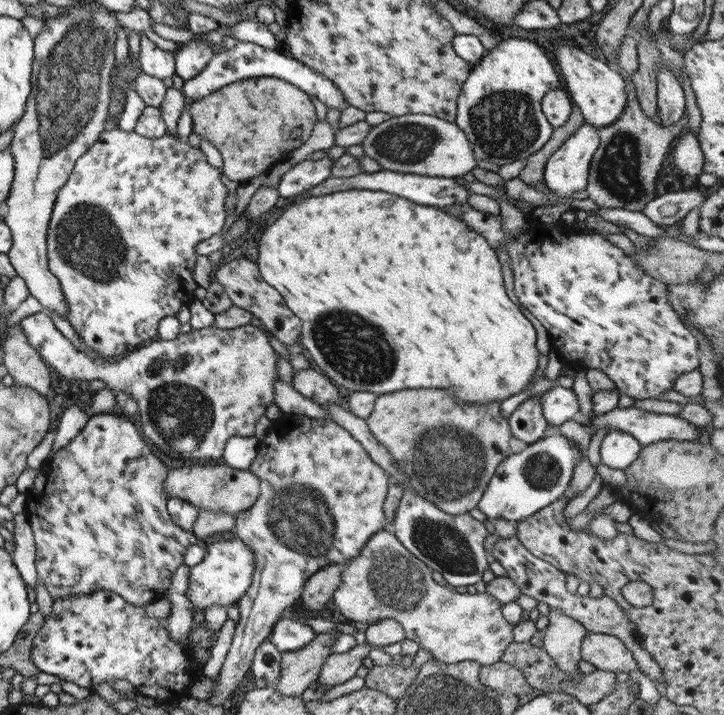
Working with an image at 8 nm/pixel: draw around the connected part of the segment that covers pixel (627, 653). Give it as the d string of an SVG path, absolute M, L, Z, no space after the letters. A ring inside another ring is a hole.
M588 633L581 642L581 660L611 673L639 669L631 650L616 636Z

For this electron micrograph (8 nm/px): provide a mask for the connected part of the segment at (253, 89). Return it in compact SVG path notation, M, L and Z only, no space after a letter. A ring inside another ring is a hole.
M273 76L244 78L223 86L220 90L194 101L190 105L190 116L192 116L192 132L208 140L220 151L223 158L221 172L224 172L228 180L240 184L266 172L272 164L282 158L283 152L290 152L302 146L318 122L314 105L306 92L290 82ZM294 128L300 128L302 133L297 138L290 138L290 132Z

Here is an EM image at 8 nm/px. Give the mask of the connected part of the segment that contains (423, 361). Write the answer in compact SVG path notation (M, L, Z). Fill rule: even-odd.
M354 189L314 195L288 205L285 212L264 230L256 263L261 277L283 296L288 308L302 320L300 341L310 358L320 370L324 370L328 379L349 392L368 392L380 396L416 388L448 388L454 392L454 400L484 406L490 402L503 402L528 389L531 378L537 372L539 351L536 348L536 331L504 289L502 265L498 262L496 250L485 236L444 208L418 206L397 194L378 190Z

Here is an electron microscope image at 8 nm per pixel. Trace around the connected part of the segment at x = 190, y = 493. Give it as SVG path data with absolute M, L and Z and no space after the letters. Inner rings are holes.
M218 464L217 466L186 466L180 470L172 470L164 481L167 498L178 497L191 505L212 512L227 512L236 515L248 510L259 497L261 480L249 470L236 470Z

